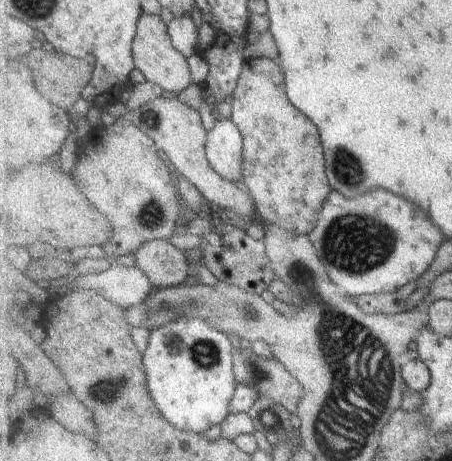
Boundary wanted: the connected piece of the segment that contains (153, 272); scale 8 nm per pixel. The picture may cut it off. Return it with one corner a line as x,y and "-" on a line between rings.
154,239
146,243
135,258
154,288
182,285
192,273
185,252
169,243
169,239

